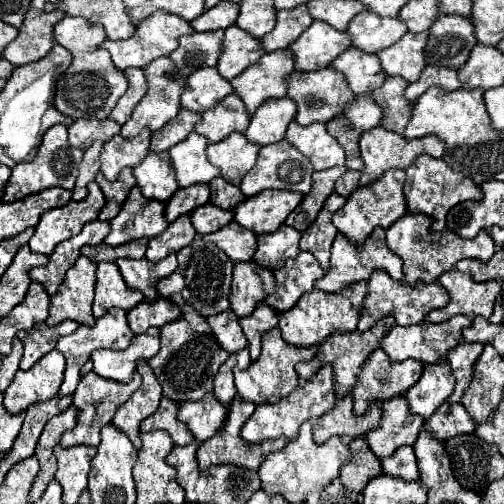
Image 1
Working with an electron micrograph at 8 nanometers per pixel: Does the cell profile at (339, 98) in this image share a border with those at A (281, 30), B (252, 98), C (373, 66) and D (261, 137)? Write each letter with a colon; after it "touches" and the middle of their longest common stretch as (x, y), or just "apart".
A: apart
B: touches (287, 82)
C: touches (345, 79)
D: touches (295, 104)

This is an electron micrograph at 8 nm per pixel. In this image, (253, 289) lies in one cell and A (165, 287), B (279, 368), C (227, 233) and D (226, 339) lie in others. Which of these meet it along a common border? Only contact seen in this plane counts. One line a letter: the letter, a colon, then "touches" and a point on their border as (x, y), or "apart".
A: touches (230, 285)
B: apart
C: touches (243, 261)
D: touches (234, 313)

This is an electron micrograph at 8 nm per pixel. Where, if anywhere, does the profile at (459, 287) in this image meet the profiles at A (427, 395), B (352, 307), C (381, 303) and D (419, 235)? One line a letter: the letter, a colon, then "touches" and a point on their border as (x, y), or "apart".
A: apart
B: apart
C: touches (446, 304)
D: touches (445, 272)

